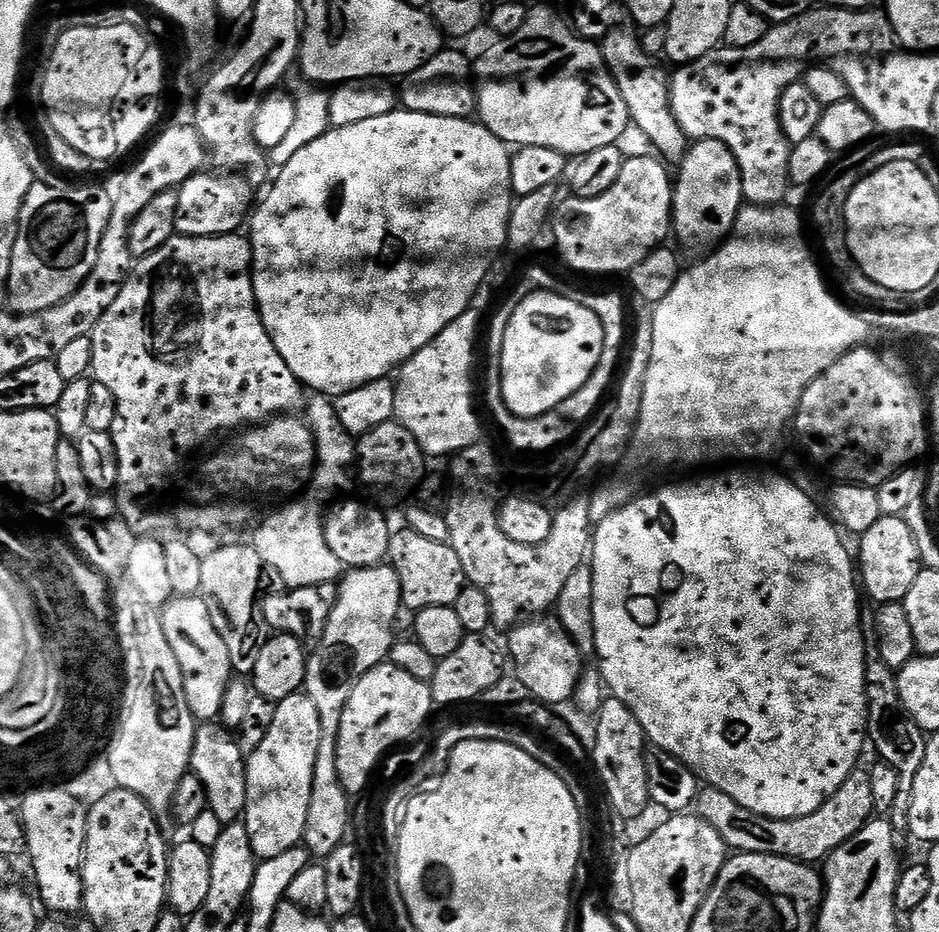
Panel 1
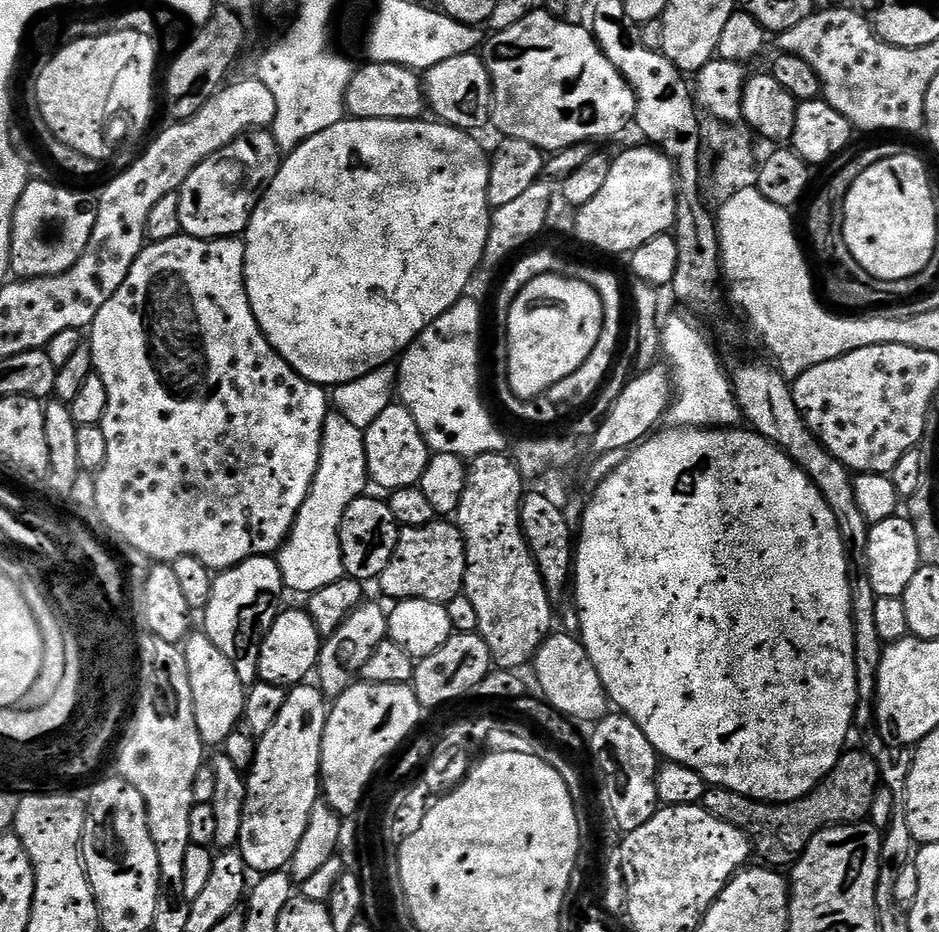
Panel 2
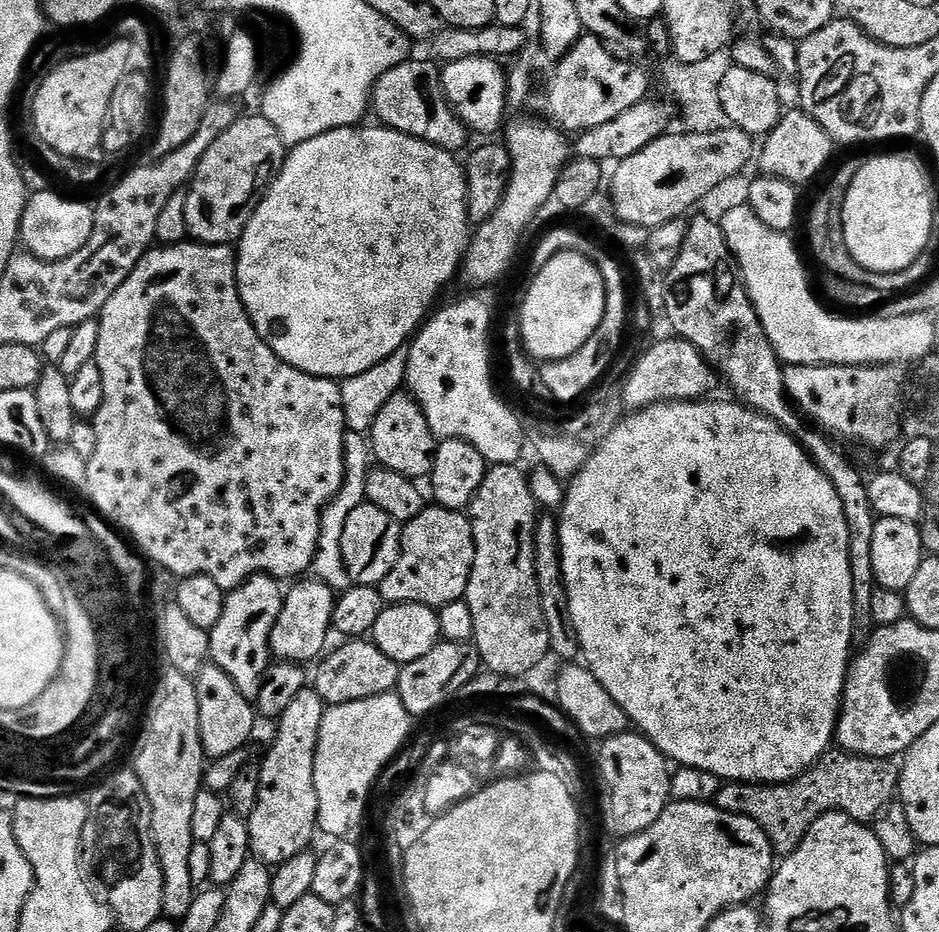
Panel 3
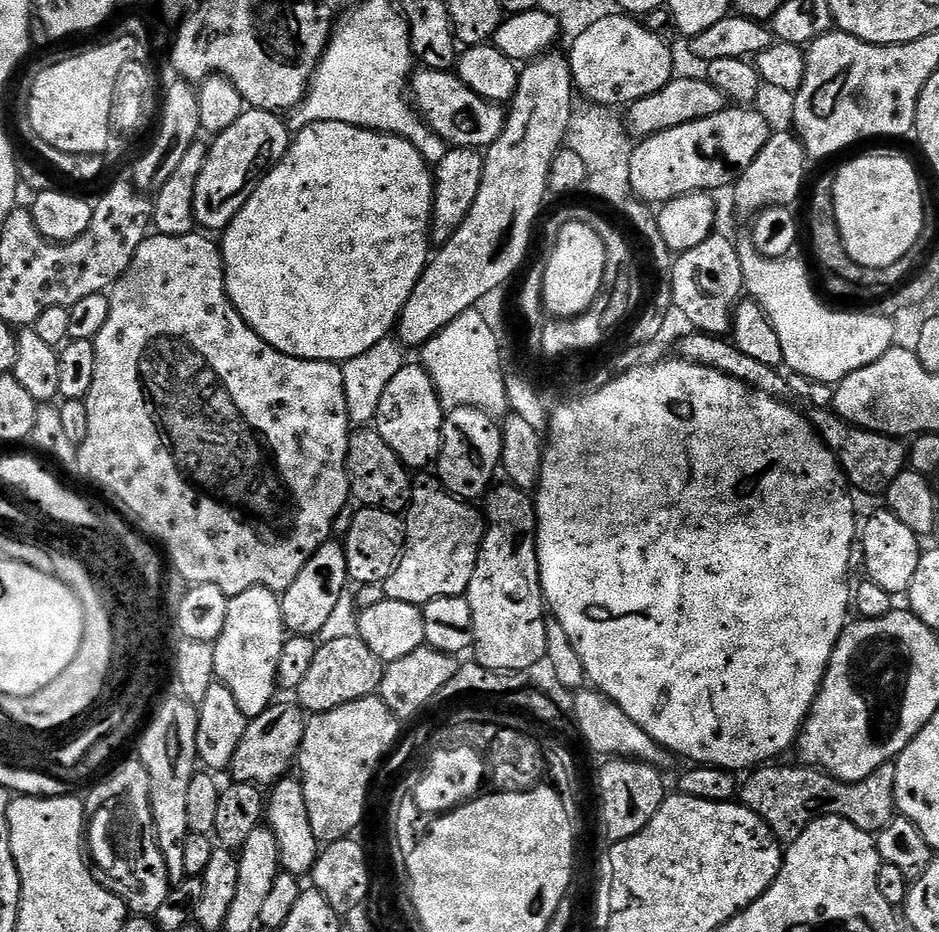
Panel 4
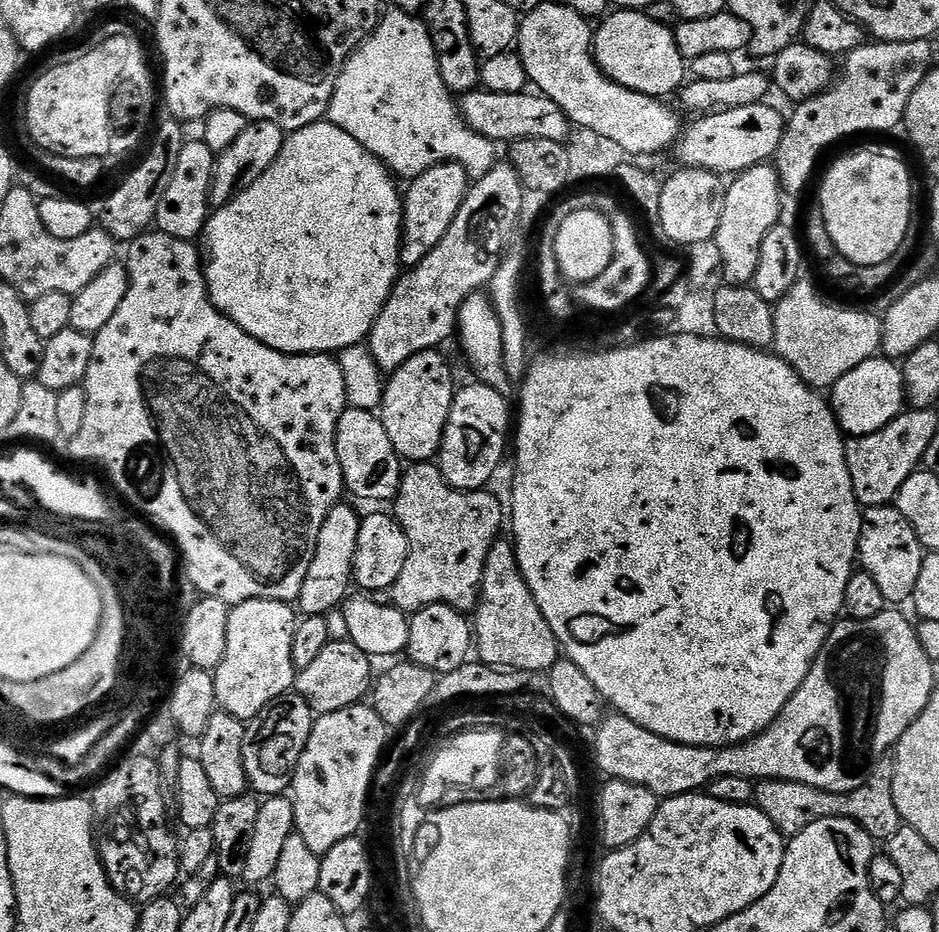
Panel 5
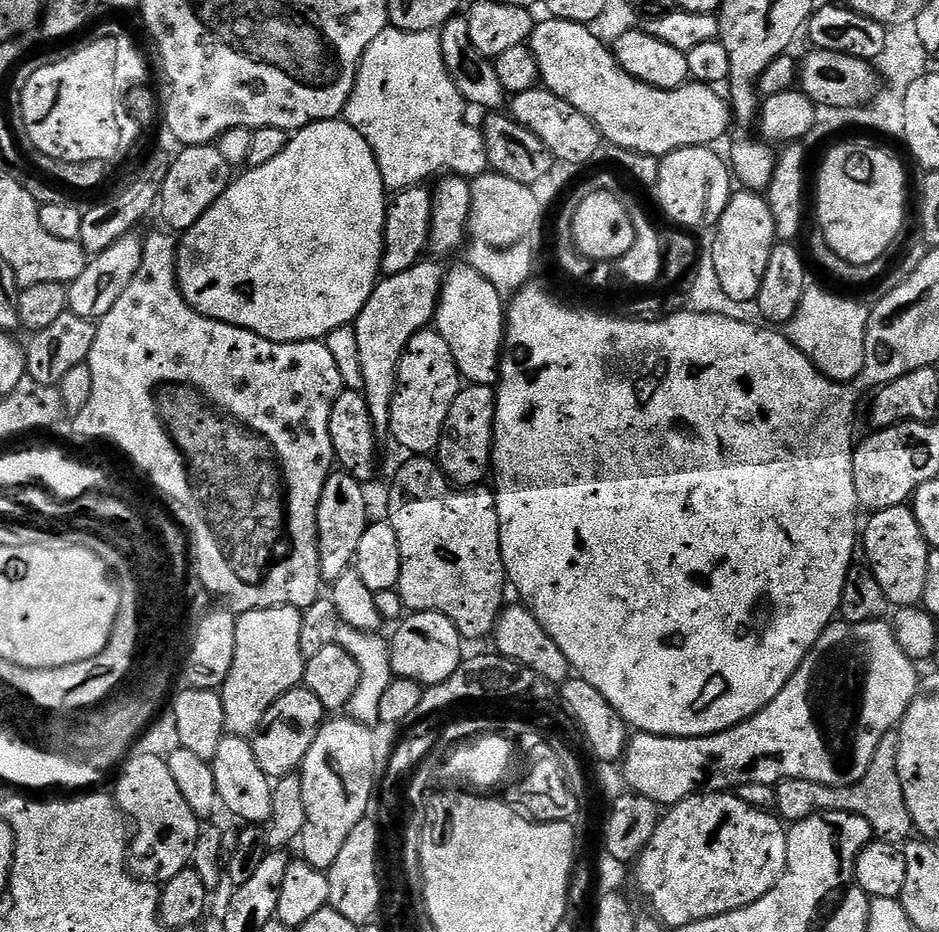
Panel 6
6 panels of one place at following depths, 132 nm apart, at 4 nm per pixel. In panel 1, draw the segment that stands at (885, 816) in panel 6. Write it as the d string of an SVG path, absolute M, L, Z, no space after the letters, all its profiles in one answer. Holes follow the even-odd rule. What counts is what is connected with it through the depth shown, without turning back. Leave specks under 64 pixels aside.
M857 770L850 774L850 778L846 778L846 782L842 782L842 786L838 786L838 790L834 790L834 794L830 794L830 798L826 802L822 802L822 806L818 806L818 810L814 810L814 814L783 820L782 818L766 818L762 814L754 814L754 810L746 810L746 806L738 806L738 802L734 802L734 798L730 798L730 794L722 794L722 790L704 786L696 795L694 812L710 826L714 826L714 830L718 830L718 834L722 834L725 844L733 853L749 852L750 854L781 856L787 860L797 860L799 864L816 866L827 860L828 855L834 850L838 850L838 846L842 846L842 842L850 842L850 838L854 838L854 834L858 834L858 830L865 828L868 821L873 819L874 790L870 786L868 772Z

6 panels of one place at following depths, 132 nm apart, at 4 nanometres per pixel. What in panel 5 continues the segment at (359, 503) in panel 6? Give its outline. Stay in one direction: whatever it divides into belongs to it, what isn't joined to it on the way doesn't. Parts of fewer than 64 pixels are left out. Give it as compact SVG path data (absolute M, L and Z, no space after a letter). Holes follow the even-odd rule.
M347 502L335 504L330 514L326 514L326 522L322 522L322 530L318 534L314 562L310 562L310 574L302 584L302 594L298 601L299 611L304 616L328 616L335 608L337 611L349 595L354 584L352 567L361 519L361 513L356 513Z

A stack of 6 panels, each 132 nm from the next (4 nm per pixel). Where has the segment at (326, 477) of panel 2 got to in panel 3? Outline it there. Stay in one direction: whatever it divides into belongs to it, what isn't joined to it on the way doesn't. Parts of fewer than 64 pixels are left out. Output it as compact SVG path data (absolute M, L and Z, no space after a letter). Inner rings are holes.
M348 432L344 438L344 485L340 487L336 497L324 508L320 519L320 541L316 547L316 557L311 567L315 579L333 590L343 590L350 584L348 571L342 558L342 529L346 526L346 518L350 518L350 510L358 510L358 506L366 503L364 495L368 485L369 471L369 441L361 433Z

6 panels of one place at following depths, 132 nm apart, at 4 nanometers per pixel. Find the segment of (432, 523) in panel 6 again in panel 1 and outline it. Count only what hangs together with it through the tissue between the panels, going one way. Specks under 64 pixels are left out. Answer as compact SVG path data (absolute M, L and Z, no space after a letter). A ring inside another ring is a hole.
M407 530L393 531L388 547L390 567L398 574L400 583L400 603L405 609L419 610L446 606L451 608L458 602L458 594L466 586L462 562L458 562L458 554L451 544L429 542L418 534Z

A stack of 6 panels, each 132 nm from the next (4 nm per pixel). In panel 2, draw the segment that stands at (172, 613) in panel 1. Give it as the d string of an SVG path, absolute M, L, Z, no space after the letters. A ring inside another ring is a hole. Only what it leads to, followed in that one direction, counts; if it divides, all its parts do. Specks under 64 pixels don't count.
M196 630L183 641L182 651L186 658L186 670L190 678L190 694L194 702L194 722L205 745L222 746L232 731L241 727L244 717L246 685L234 670L230 658L210 642L203 630Z

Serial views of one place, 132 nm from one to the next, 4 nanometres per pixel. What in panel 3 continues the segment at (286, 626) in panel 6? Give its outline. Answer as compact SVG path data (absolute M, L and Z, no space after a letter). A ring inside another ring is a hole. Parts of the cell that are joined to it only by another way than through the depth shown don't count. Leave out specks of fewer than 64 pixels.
M266 575L251 576L239 588L231 589L224 597L222 618L208 632L210 660L230 678L243 696L256 698L260 693L260 681L268 671L270 649L268 639L274 630L274 622L284 608L285 593L280 592L281 581Z

